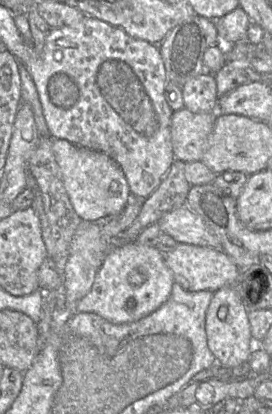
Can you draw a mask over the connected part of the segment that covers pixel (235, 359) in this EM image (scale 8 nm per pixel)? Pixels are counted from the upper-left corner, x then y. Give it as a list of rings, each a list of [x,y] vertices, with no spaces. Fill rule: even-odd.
[[[237,284],[223,287],[213,294],[205,319],[207,344],[217,363],[225,368],[234,368],[248,361],[256,347],[251,336],[248,313],[241,300]]]

